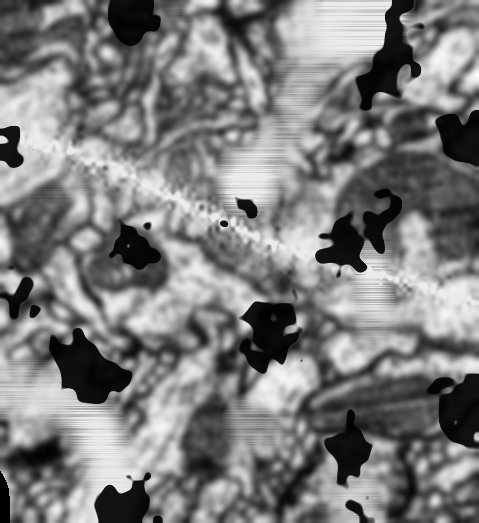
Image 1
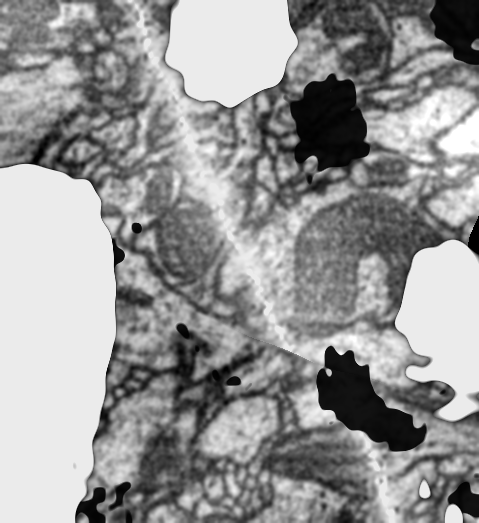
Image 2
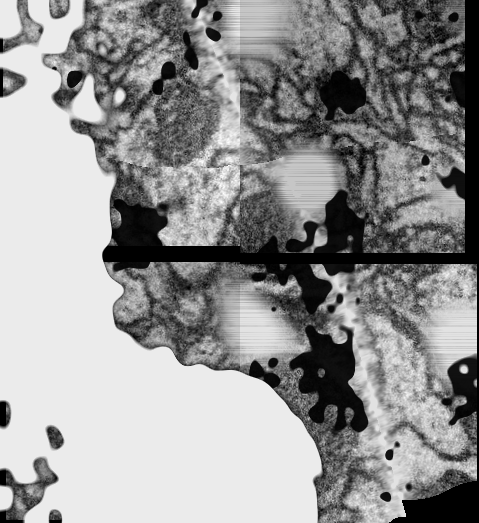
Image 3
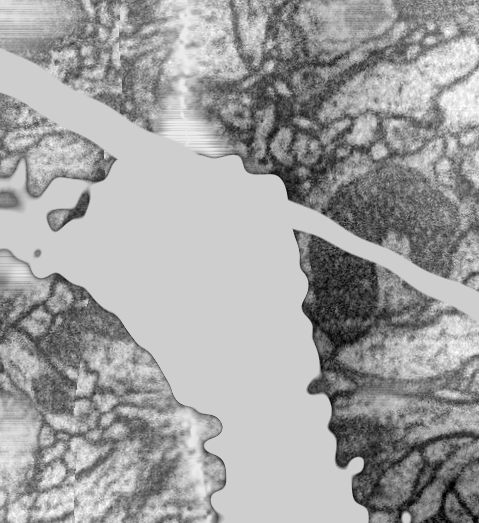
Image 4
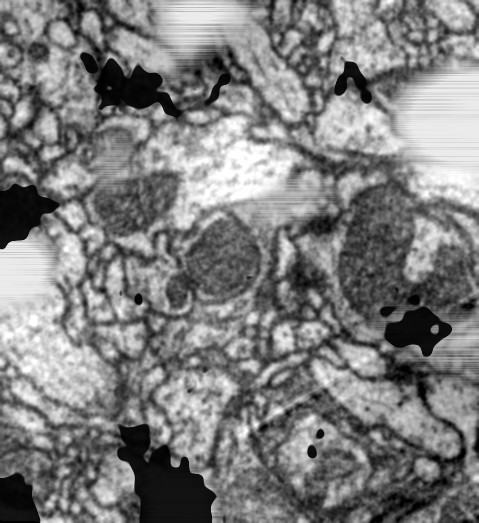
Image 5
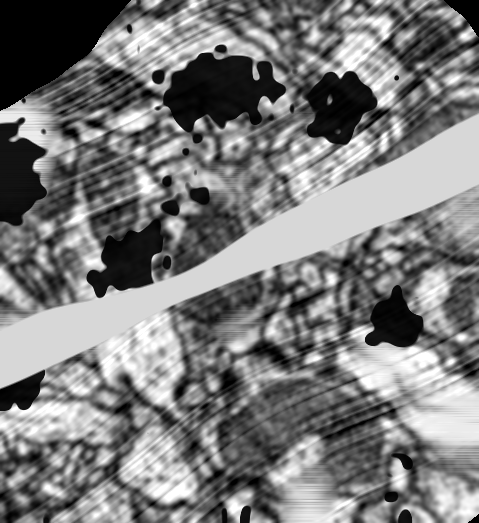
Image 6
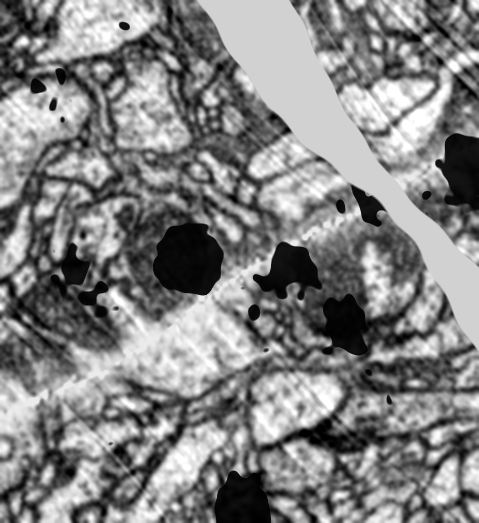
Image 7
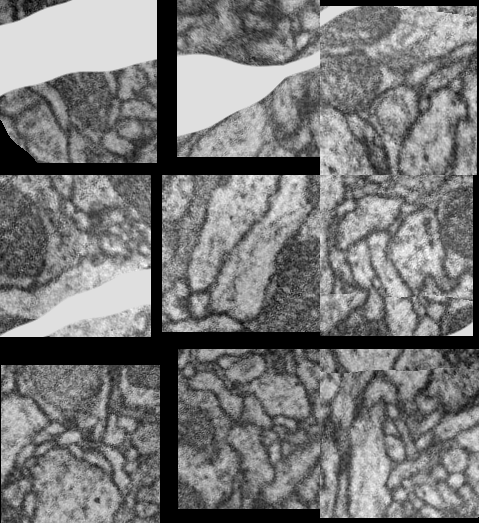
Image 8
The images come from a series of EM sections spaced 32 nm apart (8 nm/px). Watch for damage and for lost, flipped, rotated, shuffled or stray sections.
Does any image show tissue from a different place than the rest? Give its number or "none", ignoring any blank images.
none

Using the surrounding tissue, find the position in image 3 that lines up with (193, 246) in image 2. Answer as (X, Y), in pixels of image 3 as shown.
(257, 232)

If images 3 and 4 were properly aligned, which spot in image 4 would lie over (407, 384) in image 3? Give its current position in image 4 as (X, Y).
(402, 88)

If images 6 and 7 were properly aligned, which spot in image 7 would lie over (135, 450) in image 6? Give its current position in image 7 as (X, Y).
(260, 410)

